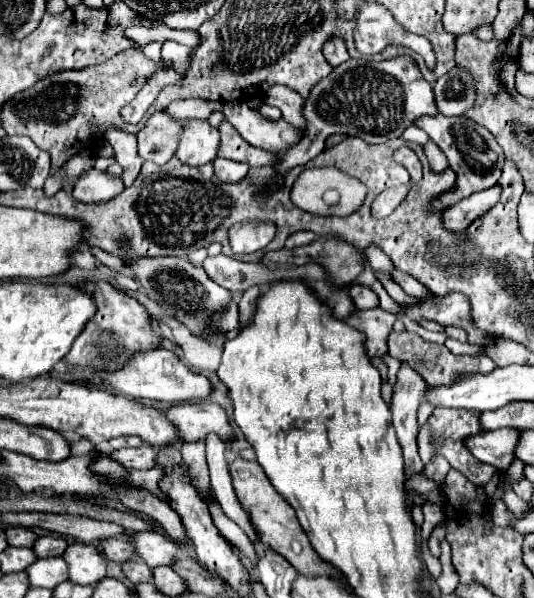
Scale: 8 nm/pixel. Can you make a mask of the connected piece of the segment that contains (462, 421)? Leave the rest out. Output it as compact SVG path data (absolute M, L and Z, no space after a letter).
M437 407L437 409L431 413L431 417L427 419L427 423L419 429L419 435L417 435L419 455L421 455L423 463L427 465L435 455L441 455L441 457L445 457L445 459L449 461L449 465L451 465L453 469L457 469L459 473L463 473L471 483L475 483L477 487L485 487L485 485L491 481L491 477L497 473L497 469L491 467L491 465L485 465L485 463L477 461L477 459L469 453L469 449L467 449L467 445L465 445L467 437L471 437L471 435L483 431L483 427L481 427L481 423L479 423L479 415L481 415L479 411Z

